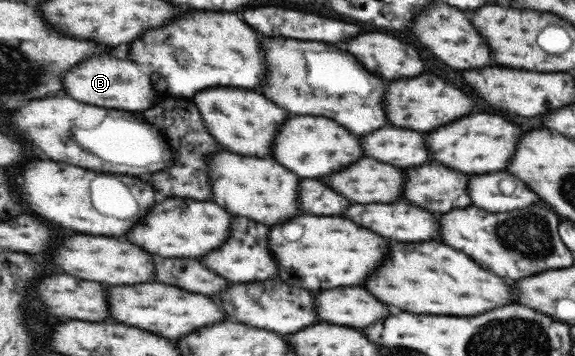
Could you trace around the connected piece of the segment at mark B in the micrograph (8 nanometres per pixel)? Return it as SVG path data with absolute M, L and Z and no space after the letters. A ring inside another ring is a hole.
M113 54L95 55L93 59L79 63L79 67L73 67L73 71L65 75L63 85L67 95L71 95L73 99L107 109L145 111L157 99L157 93L153 91L149 77L143 75L135 63L121 61L113 57Z

